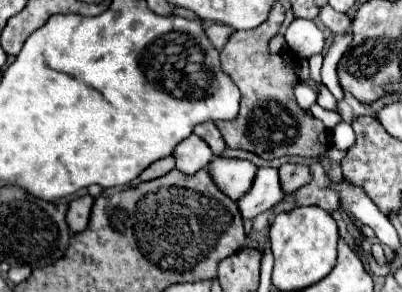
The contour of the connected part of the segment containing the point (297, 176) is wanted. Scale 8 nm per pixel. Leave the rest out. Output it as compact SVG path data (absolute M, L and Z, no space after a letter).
M286 163L278 169L280 173L280 185L284 193L294 193L302 185L310 181L310 171L306 165L296 165L296 163Z

